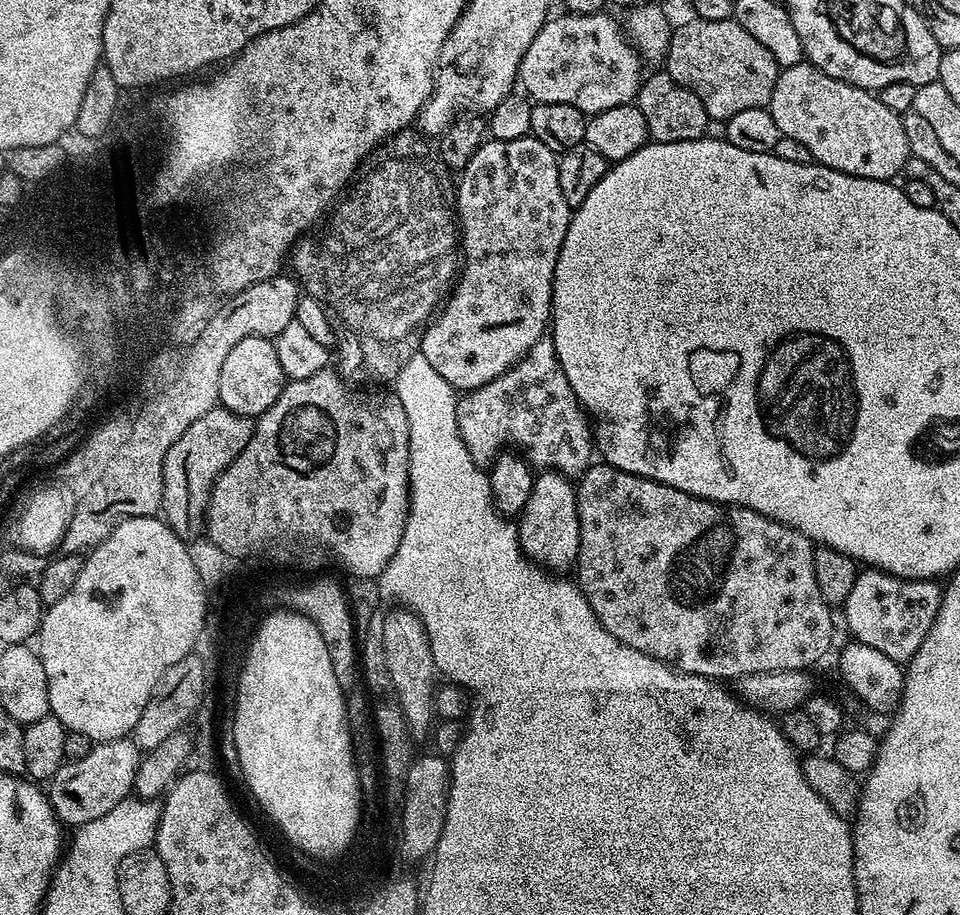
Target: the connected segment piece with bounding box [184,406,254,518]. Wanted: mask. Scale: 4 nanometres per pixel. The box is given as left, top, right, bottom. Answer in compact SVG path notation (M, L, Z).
M214 406L206 410L202 418L198 418L184 432L188 437L189 450L185 459L186 490L189 491L189 514L192 518L203 517L208 511L208 501L212 498L212 488L216 479L242 454L246 442L250 442L254 420L251 416L243 416L223 406Z

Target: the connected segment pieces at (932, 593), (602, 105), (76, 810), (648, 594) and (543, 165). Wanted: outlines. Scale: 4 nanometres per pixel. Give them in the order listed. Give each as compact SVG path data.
M864 570L857 575L850 596L842 605L844 620L857 644L874 646L891 660L907 662L922 646L940 609L942 588L936 580L902 580L889 572Z
M595 12L589 16L563 15L553 15L545 20L534 42L530 42L518 73L519 83L524 83L523 91L537 104L568 103L585 114L595 114L610 110L610 106L633 103L636 92L640 89L642 62L636 50L625 40L621 29L616 29L615 22L604 12Z
M121 738L97 743L90 754L86 754L86 758L65 762L52 775L46 788L46 795L52 801L57 820L65 825L79 826L94 822L94 818L102 818L102 814L110 814L118 802L133 795L141 759L142 750L139 746L130 738Z
M603 462L593 463L587 468L584 475L579 477L575 489L580 519L580 552L576 555L574 565L577 576L575 579L597 622L618 642L685 674L709 678L739 678L759 672L802 672L811 669L811 664L818 663L831 650L834 612L824 600L822 590L818 588L813 541L798 530L749 508L703 500L700 496L691 496L674 486L666 486L657 480L618 470L613 464Z
M531 134L513 140L485 139L473 156L469 158L468 164L459 173L458 178L460 178L460 185L456 188L454 212L458 217L458 236L462 241L462 267L459 269L458 279L455 281L450 295L443 301L438 315L423 329L423 331L425 330L424 337L418 344L418 350L426 358L426 362L430 362L430 366L434 366L434 370L438 370L440 377L453 390L471 390L480 388L486 382L507 372L525 352L533 348L545 335L552 315L552 279L558 262L558 254L562 250L562 242L566 238L570 209L566 198L562 198L562 186L558 186L557 153L552 152L549 146L536 140Z

